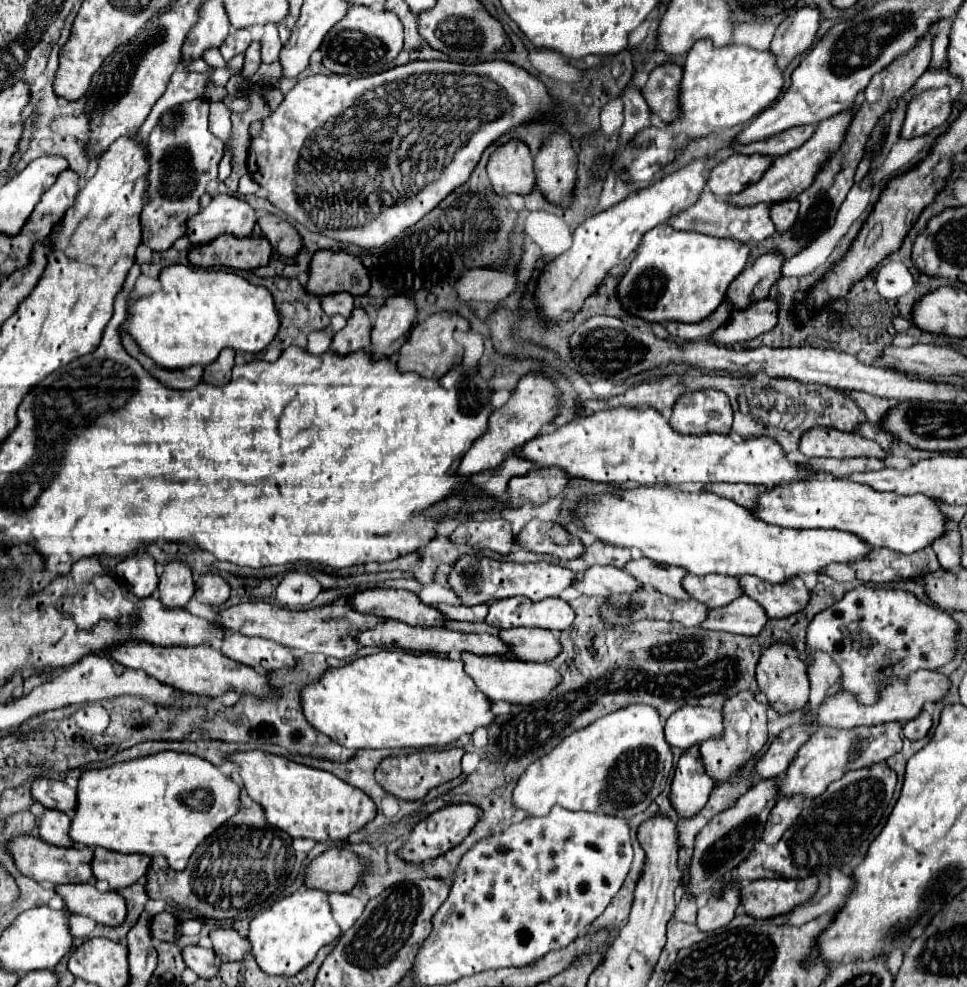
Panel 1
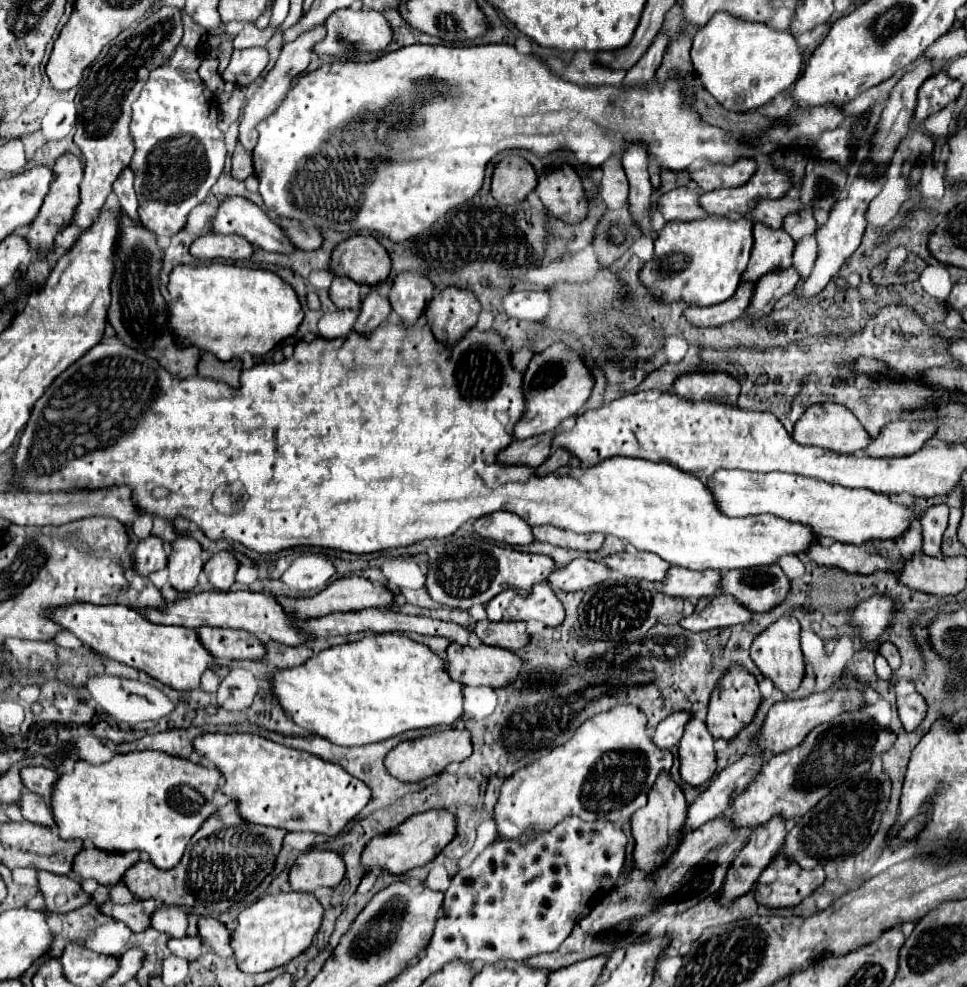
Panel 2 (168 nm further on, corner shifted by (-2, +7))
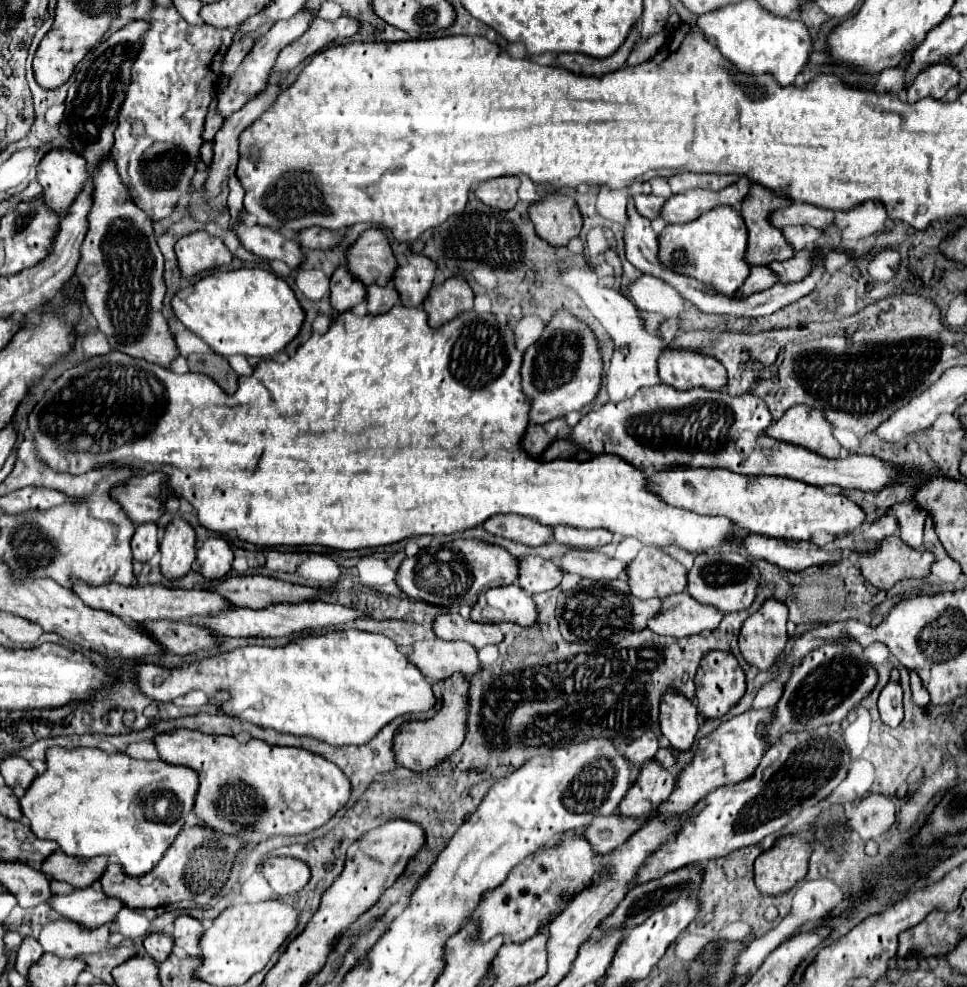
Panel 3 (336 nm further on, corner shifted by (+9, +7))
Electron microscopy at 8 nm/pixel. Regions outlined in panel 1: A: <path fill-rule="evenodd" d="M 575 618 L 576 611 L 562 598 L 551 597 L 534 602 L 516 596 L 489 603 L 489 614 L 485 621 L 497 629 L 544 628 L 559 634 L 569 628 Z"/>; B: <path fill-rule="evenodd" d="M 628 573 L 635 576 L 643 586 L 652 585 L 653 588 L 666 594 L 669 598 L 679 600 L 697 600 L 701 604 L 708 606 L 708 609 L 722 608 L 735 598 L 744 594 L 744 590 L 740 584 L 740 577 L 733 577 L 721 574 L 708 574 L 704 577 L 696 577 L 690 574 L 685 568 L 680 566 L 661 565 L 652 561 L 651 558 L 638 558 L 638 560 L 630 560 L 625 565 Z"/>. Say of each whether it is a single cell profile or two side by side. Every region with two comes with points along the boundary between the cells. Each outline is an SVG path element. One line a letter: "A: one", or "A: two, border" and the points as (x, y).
A: one
B: two, border (688, 572), (682, 580), (682, 585), (692, 598)

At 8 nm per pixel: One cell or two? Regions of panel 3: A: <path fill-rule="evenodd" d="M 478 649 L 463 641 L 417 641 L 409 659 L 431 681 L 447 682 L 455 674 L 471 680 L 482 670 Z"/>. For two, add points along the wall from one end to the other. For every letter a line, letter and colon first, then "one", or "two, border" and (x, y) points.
A: one

